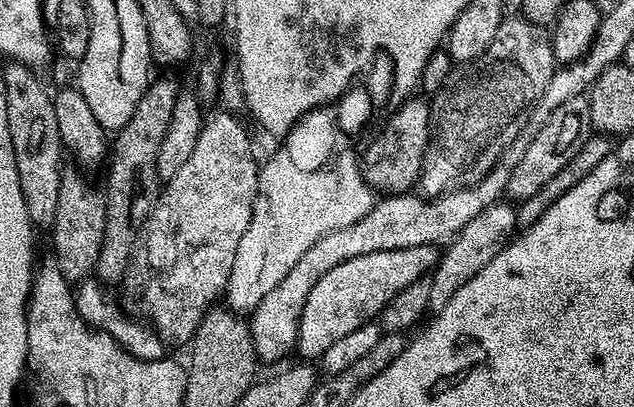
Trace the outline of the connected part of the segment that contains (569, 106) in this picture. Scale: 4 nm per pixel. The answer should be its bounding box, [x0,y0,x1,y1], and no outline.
[506,96,592,203]

